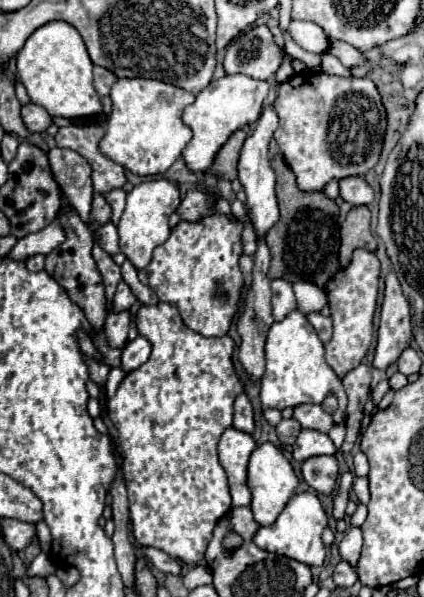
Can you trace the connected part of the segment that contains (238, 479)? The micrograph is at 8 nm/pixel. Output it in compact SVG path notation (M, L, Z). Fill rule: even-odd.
M232 427L222 433L222 439L218 443L218 457L220 457L220 465L228 475L232 507L250 505L252 495L246 485L246 467L254 447L256 447L256 441L250 433L244 433Z

